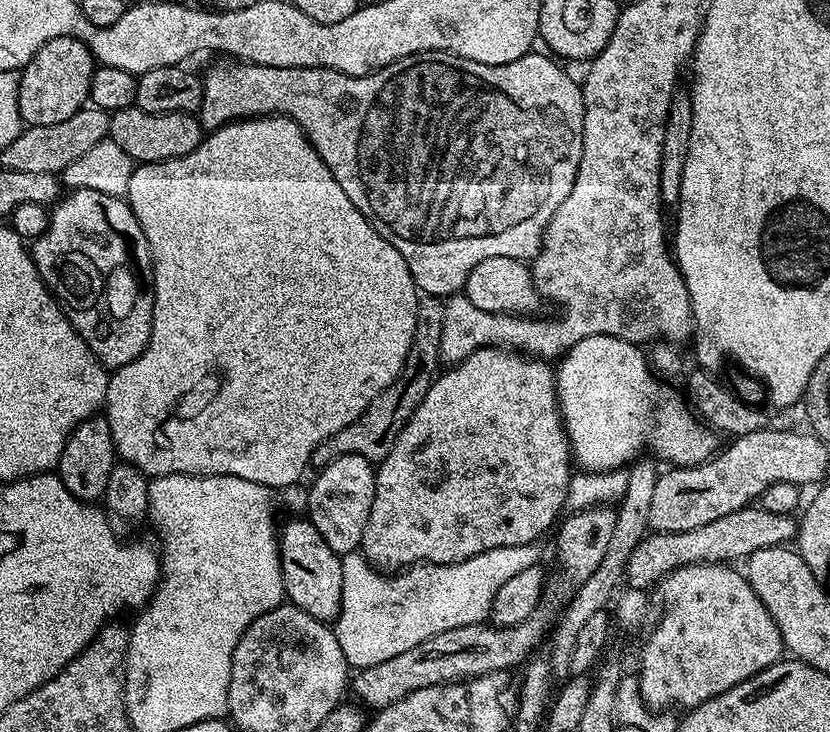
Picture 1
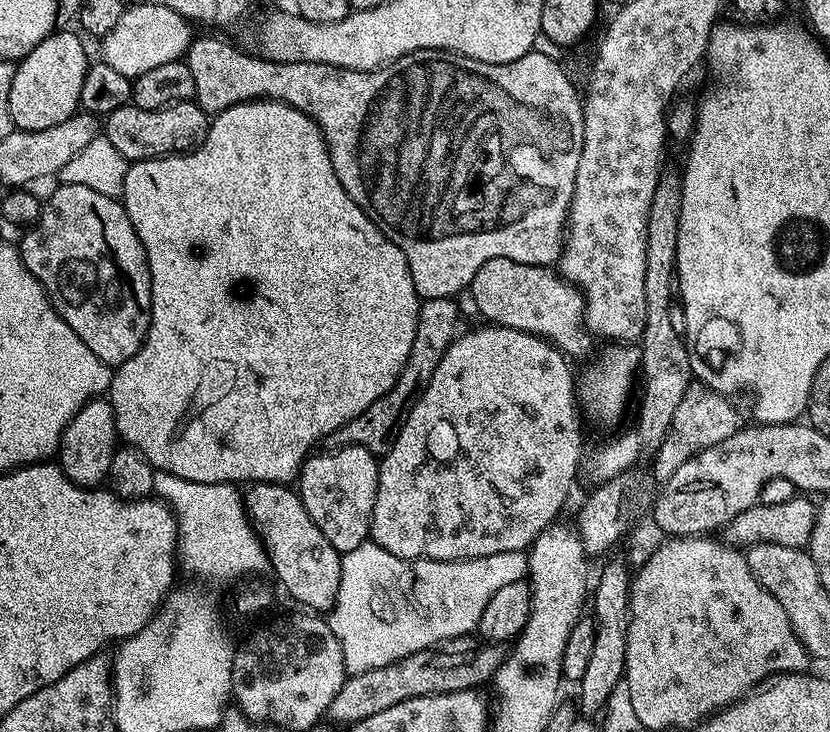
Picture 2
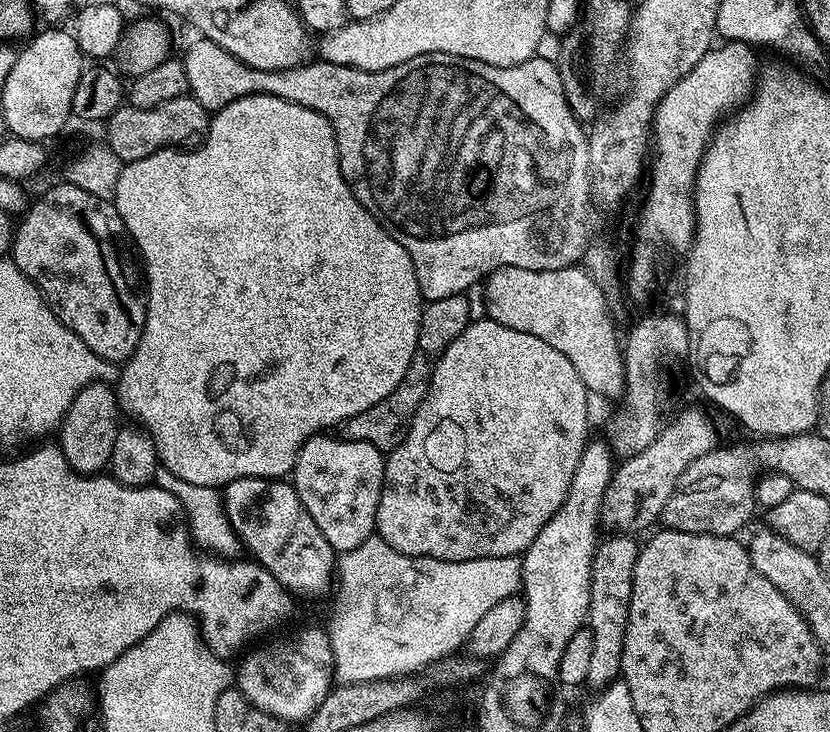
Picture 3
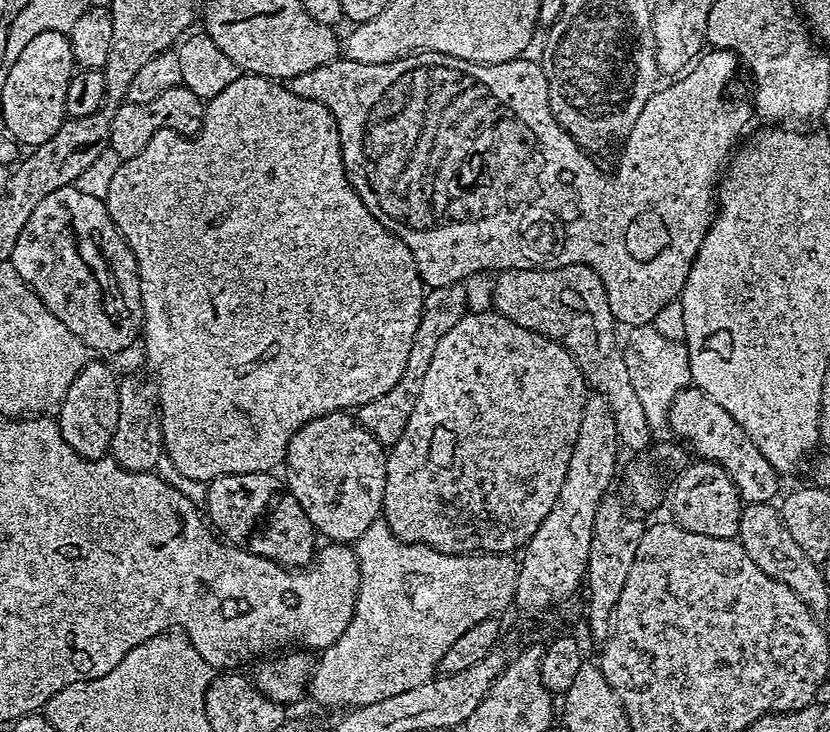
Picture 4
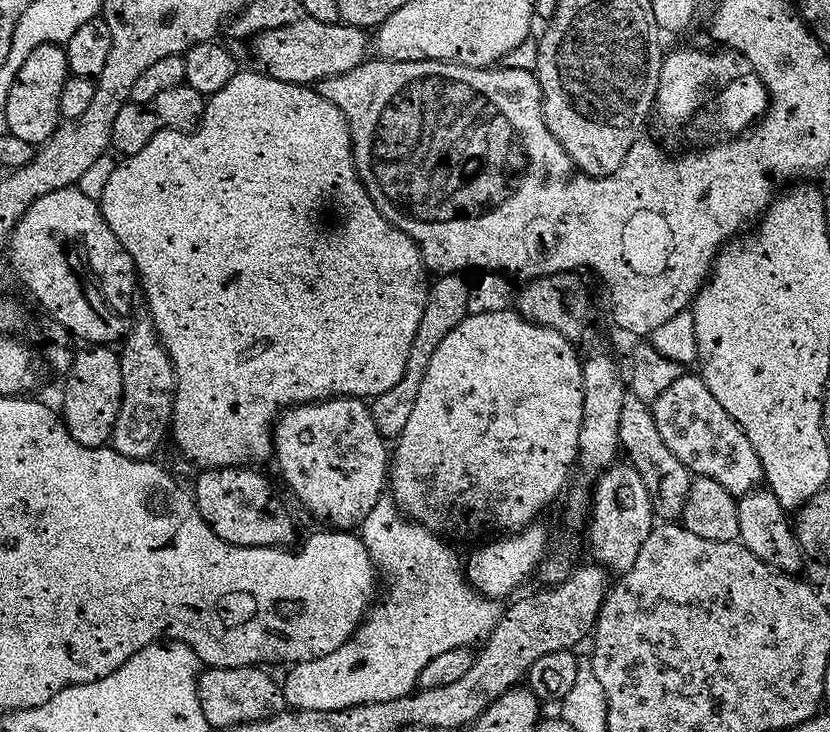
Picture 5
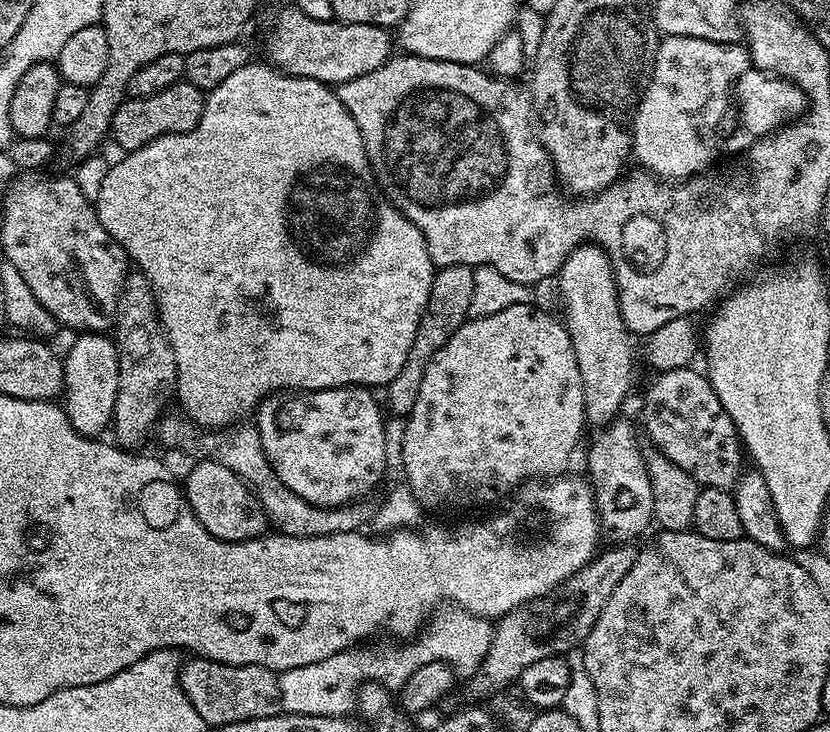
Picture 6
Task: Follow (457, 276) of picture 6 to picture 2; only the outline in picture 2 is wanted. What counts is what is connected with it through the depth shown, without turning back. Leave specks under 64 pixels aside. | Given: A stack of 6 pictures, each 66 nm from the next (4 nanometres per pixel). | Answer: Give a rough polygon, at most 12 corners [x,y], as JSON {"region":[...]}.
{"region":[[451,296],[421,303],[395,386],[328,435],[383,454],[458,335]]}

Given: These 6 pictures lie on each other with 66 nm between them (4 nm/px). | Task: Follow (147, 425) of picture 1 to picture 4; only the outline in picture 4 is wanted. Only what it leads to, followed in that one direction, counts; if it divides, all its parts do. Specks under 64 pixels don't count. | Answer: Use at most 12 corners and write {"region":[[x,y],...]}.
{"region":[[240,74],[106,203],[164,455],[272,472],[426,289],[326,106]]}

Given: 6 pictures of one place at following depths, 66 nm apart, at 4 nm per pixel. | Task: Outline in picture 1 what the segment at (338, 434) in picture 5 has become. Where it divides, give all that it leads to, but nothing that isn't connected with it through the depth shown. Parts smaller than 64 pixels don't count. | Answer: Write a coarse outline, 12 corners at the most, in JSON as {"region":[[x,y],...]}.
{"region":[[339,456],[315,473],[306,516],[330,550],[360,548],[373,461]]}

